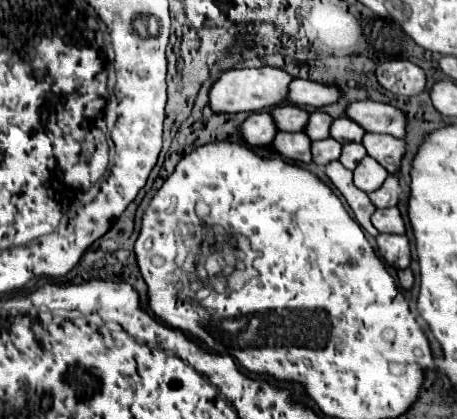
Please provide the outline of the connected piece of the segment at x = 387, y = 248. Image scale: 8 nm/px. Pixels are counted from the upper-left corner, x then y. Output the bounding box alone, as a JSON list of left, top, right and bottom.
[377,234,411,268]

